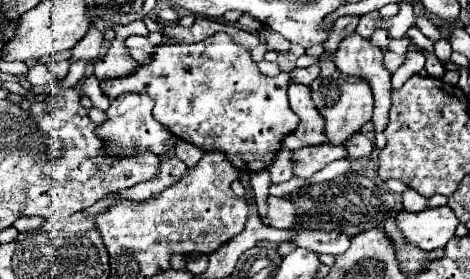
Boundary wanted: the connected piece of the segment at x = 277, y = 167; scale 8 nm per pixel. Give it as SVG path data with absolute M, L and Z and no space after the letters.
M281 148L277 152L277 158L273 160L273 164L269 166L269 174L271 174L271 182L285 182L293 176L293 166L291 166L291 158L289 158L289 150Z

